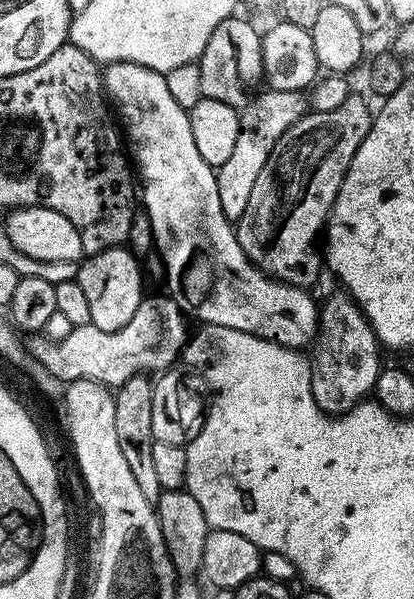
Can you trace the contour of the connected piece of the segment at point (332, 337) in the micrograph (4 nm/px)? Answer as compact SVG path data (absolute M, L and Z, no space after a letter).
M337 292L325 303L321 303L318 311L318 336L312 343L312 357L310 358L310 383L312 384L312 396L316 404L325 414L347 414L356 403L363 401L366 394L378 385L378 375L383 369L384 363L378 355L380 343L370 321L362 314L362 309L354 303L354 299L345 292Z

